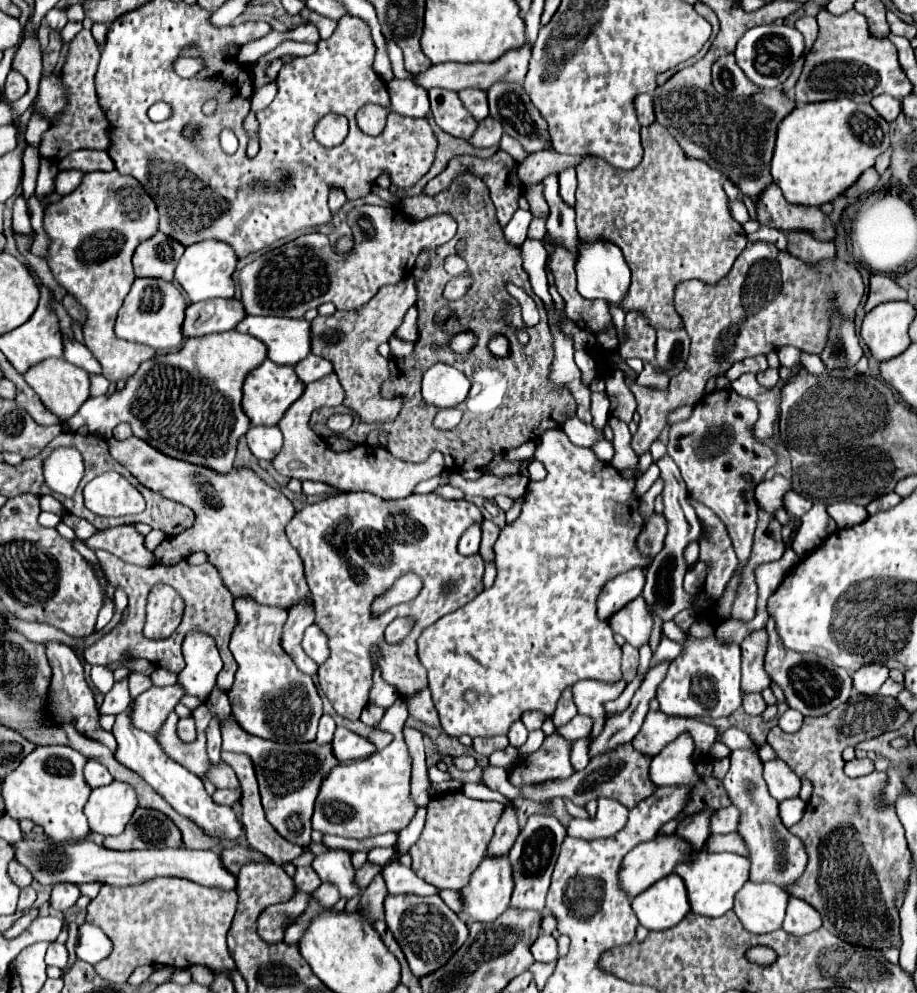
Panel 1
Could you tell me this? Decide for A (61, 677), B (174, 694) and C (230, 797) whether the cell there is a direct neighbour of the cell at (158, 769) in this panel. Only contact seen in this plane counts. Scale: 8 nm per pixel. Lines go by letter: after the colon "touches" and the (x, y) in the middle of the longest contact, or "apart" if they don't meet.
A: touches (115, 741)
B: touches (138, 727)
C: touches (221, 804)

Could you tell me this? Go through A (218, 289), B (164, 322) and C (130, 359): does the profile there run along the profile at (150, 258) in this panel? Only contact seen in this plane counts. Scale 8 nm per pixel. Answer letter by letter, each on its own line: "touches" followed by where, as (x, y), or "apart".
A: touches (177, 263)
B: touches (154, 277)
C: touches (135, 250)

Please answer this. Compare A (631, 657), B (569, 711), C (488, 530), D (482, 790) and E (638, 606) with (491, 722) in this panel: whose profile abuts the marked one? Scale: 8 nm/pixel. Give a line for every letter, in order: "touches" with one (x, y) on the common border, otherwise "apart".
A: touches (620, 662)
B: touches (559, 698)
C: touches (493, 545)
D: apart
E: touches (610, 627)

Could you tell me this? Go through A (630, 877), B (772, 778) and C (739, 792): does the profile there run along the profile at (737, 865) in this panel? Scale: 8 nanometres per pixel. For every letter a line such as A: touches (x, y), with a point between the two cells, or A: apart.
A: touches (682, 860)
B: apart
C: touches (749, 867)

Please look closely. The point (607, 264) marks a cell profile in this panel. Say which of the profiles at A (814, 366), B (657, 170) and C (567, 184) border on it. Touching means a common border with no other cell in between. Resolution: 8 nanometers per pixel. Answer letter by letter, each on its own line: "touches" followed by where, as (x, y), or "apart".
A: apart
B: touches (621, 253)
C: apart

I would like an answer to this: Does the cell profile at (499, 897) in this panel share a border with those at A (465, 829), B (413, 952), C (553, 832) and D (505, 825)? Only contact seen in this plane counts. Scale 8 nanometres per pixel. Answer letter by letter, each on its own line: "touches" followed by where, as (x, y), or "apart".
A: touches (471, 873)
B: touches (463, 919)
C: touches (512, 879)
D: touches (496, 856)

